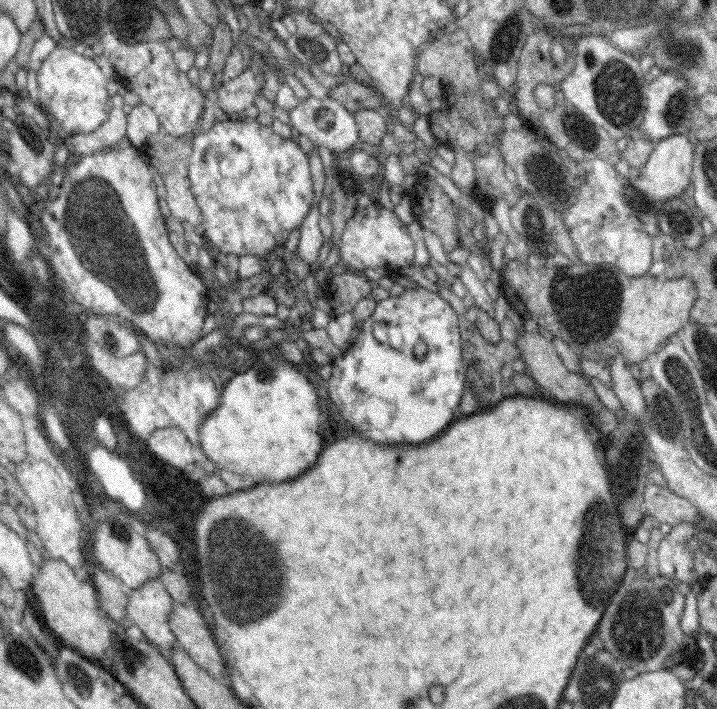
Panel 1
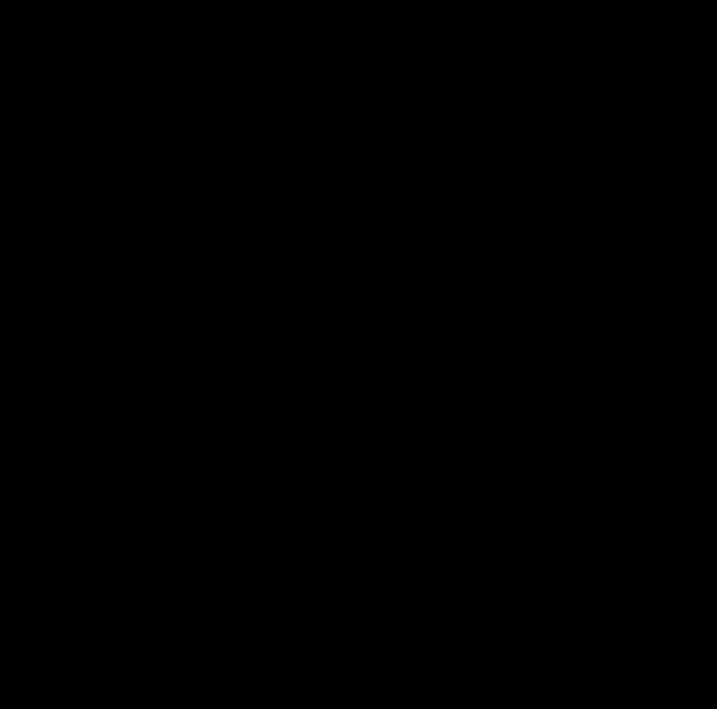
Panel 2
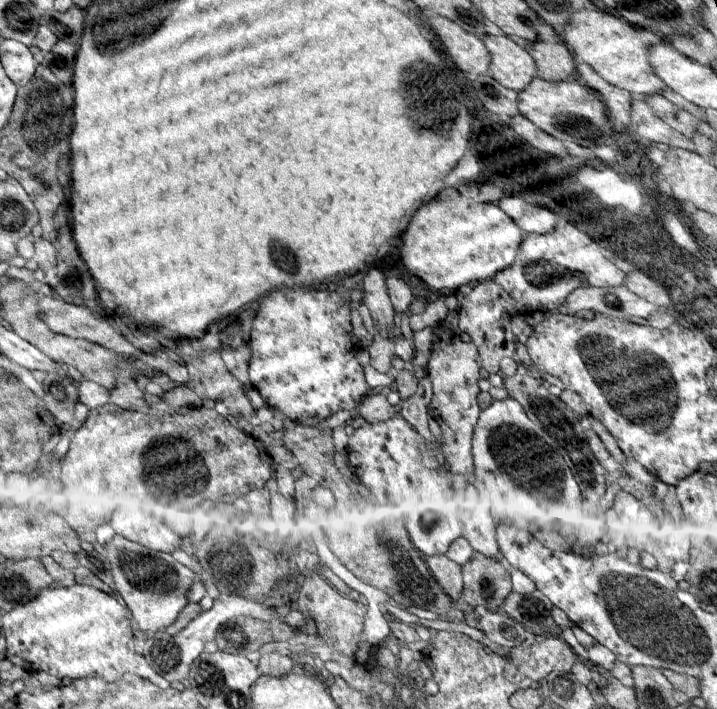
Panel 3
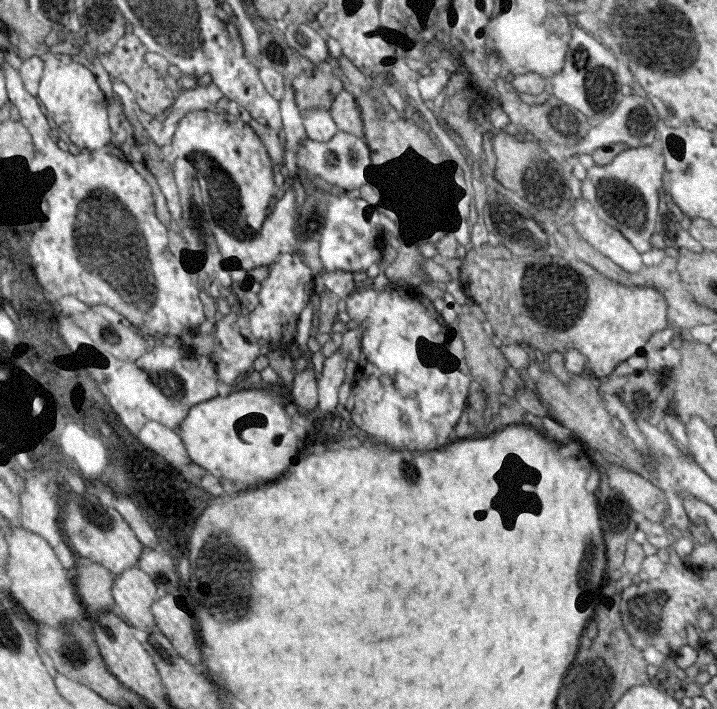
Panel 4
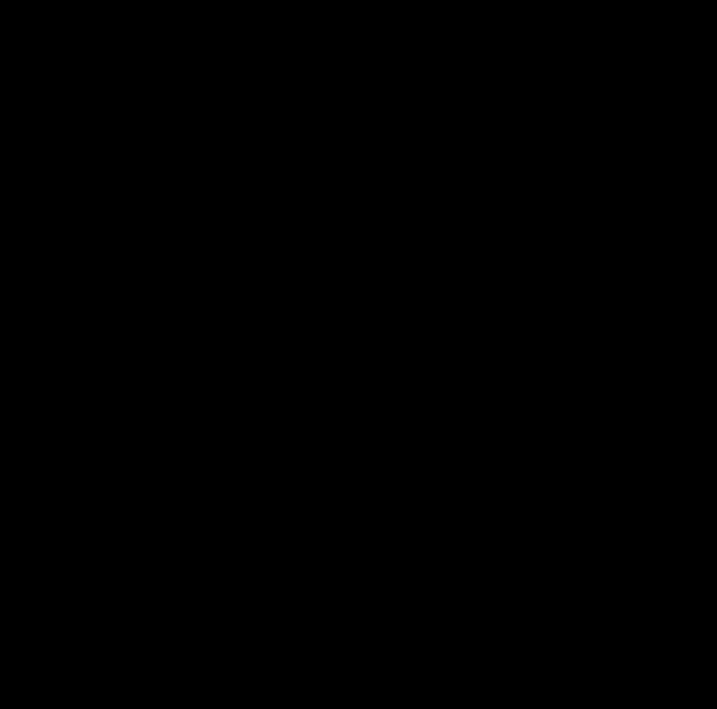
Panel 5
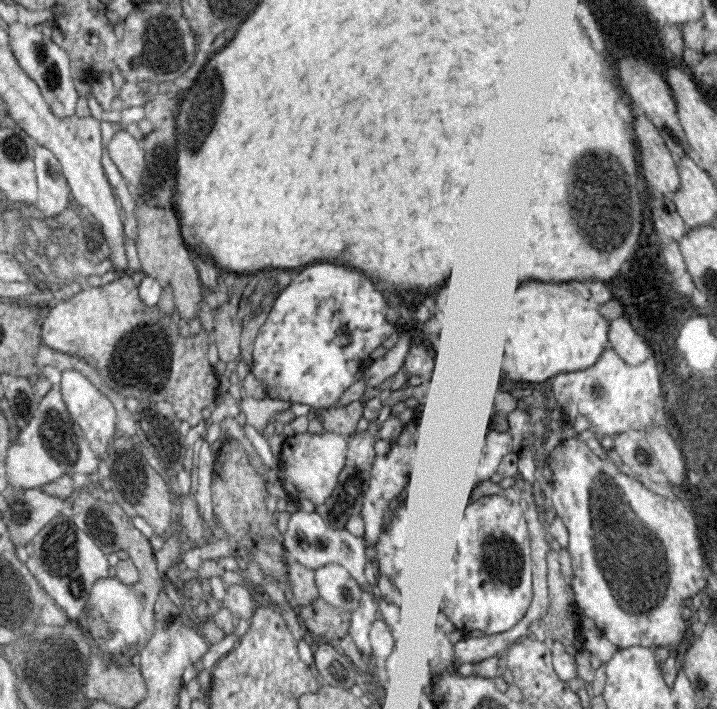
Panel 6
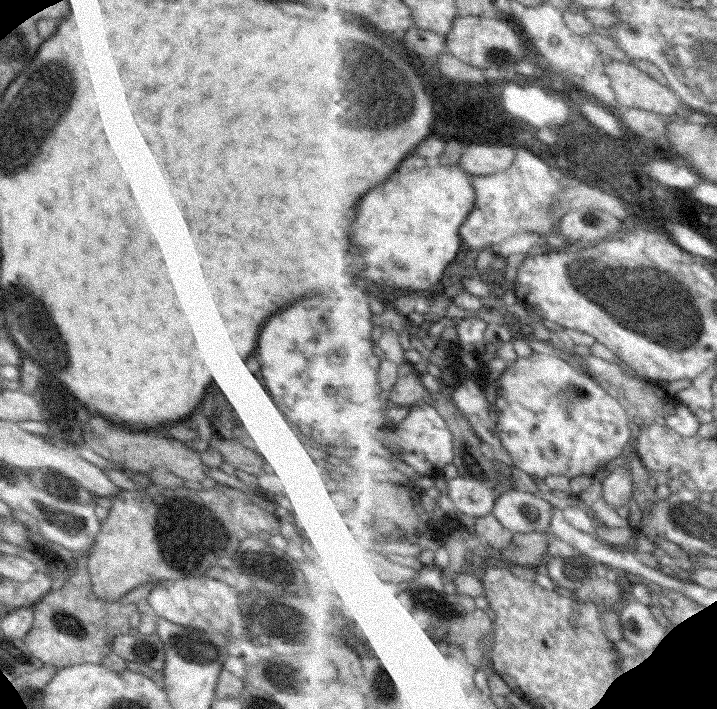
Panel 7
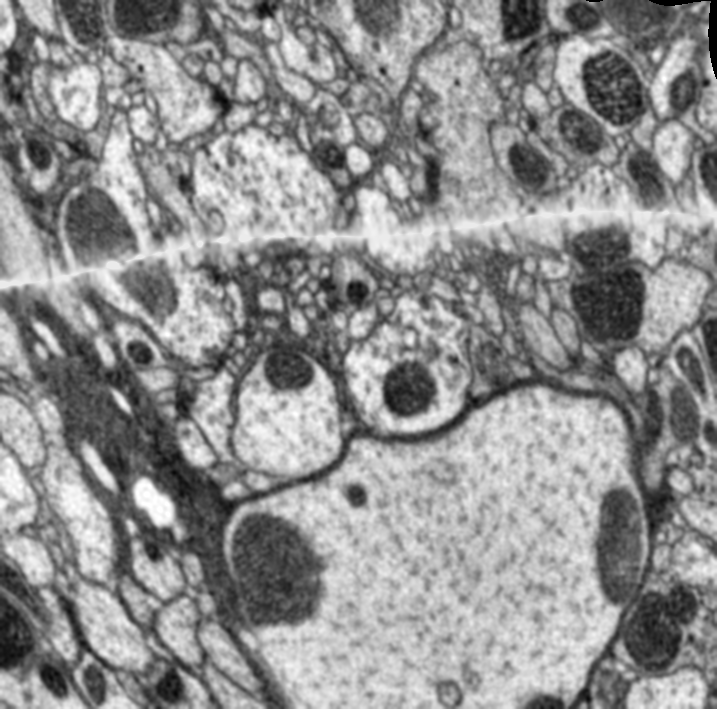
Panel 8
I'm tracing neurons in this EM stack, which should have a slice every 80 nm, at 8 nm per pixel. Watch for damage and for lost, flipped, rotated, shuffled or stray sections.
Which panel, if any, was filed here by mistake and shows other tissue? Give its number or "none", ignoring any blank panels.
none

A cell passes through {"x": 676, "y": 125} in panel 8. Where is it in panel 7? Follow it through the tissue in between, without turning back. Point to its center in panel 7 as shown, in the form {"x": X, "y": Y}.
{"x": 193, "y": 659}

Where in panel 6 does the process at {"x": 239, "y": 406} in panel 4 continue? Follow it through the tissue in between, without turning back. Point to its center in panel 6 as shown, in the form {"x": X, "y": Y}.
{"x": 540, "y": 331}

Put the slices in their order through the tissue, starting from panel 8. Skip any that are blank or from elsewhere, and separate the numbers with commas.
8, 1, 7, 6, 4, 3

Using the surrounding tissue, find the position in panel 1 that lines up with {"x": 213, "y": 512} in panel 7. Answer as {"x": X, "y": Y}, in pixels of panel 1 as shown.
{"x": 546, "y": 307}

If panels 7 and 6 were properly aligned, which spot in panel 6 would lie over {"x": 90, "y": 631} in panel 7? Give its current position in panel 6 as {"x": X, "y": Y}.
{"x": 3, "y": 355}

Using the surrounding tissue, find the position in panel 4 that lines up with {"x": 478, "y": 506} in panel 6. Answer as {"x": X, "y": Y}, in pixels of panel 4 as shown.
{"x": 271, "y": 252}

